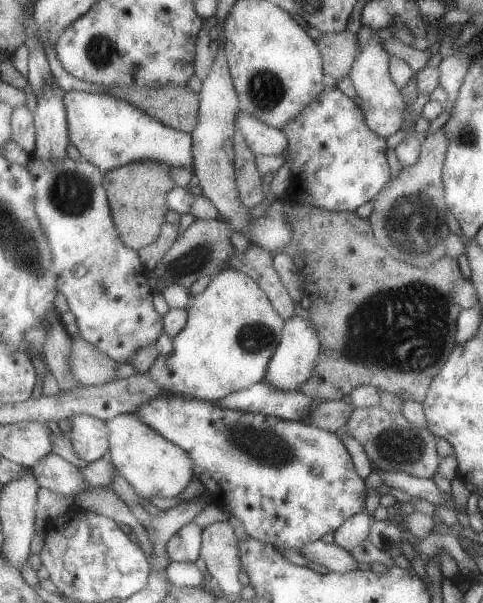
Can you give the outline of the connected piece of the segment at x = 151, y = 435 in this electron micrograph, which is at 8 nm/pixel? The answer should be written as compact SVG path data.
M136 413L117 415L110 419L107 425L110 443L108 453L112 459L111 463L145 500L175 498L195 477L193 460L190 455L182 447L158 434Z

